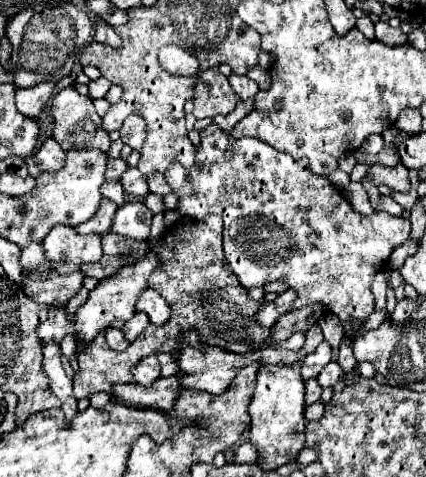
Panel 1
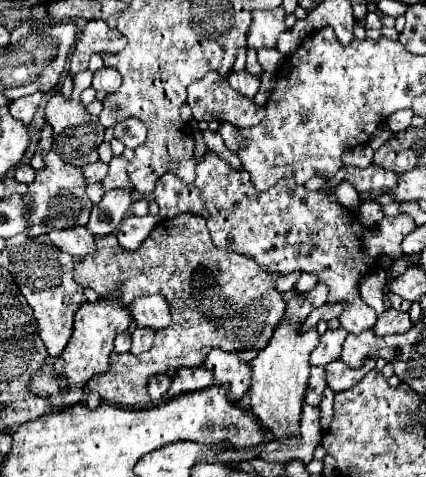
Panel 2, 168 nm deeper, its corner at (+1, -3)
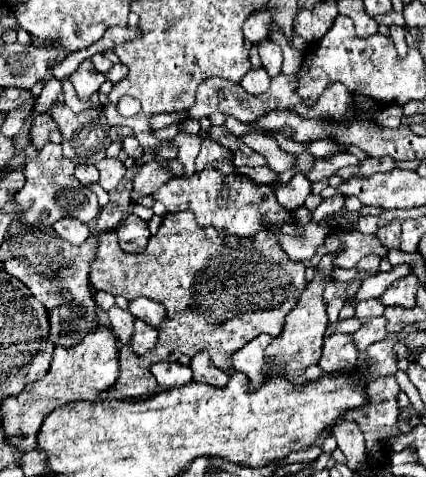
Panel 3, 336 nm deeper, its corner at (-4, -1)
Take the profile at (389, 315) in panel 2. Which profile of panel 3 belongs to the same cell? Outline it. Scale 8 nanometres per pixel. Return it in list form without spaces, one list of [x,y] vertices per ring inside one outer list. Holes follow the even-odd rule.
[[[375,317],[373,321],[361,325],[355,333],[353,333],[353,339],[355,339],[355,345],[357,349],[367,349],[371,343],[377,343],[377,341],[383,341],[387,337],[387,319],[385,317]]]

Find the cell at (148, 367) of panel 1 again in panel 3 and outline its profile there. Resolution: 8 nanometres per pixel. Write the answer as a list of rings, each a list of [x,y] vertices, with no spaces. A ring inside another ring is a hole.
[[[159,361],[151,365],[151,373],[155,375],[159,387],[163,389],[173,389],[173,387],[183,387],[187,385],[193,377],[191,377],[191,369],[181,365],[181,363],[167,363],[167,361]]]

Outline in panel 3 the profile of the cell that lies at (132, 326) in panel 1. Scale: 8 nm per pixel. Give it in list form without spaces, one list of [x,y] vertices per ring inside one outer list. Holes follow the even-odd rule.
[[[135,319],[135,333],[131,337],[131,347],[137,355],[145,355],[147,351],[151,351],[157,345],[157,339],[159,339],[157,329],[147,325],[145,321]]]

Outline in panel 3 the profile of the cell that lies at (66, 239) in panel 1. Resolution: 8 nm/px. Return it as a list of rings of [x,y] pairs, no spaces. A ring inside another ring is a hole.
[[[63,217],[61,221],[57,221],[53,229],[59,233],[59,237],[71,241],[73,245],[81,245],[89,237],[89,227],[71,217]]]

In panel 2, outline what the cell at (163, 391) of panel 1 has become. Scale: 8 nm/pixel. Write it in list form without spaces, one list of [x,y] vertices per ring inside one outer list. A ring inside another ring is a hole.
[[[182,367],[176,371],[174,379],[172,379],[172,387],[168,389],[168,397],[180,395],[184,391],[200,391],[206,389],[214,383],[210,371],[206,371],[204,367]]]

